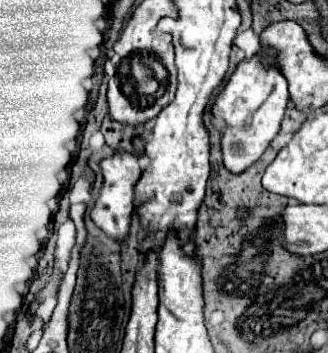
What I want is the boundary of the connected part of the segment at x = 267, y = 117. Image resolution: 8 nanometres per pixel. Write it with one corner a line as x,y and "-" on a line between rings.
262,51
248,61
242,61
210,109
212,117
224,121
224,133
220,139
222,163
234,175
246,171
262,157
278,133
288,107
286,79
278,69
262,65
264,55
272,55
272,51

